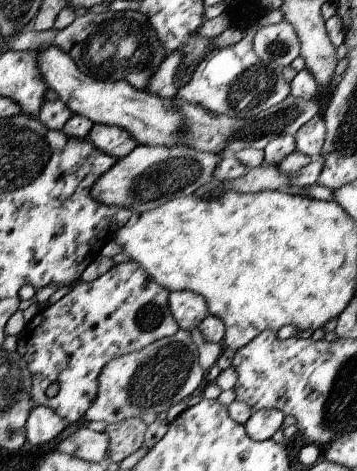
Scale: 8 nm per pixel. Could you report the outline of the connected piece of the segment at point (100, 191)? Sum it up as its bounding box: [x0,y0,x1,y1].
[92,144,223,215]

